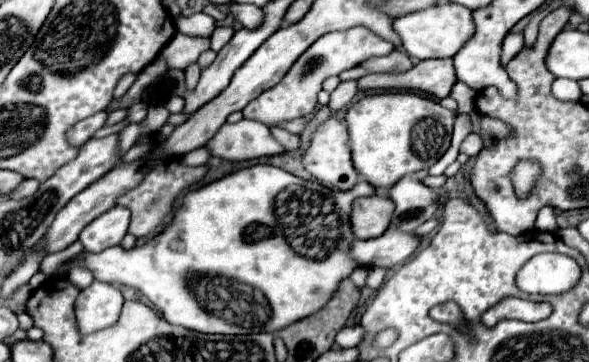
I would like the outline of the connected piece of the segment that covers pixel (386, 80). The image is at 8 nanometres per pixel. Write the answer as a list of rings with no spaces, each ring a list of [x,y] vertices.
[[[431,58],[417,62],[411,70],[401,74],[369,74],[359,80],[359,90],[381,90],[381,88],[409,88],[417,92],[427,92],[435,98],[449,96],[453,84],[457,82],[453,58]]]

